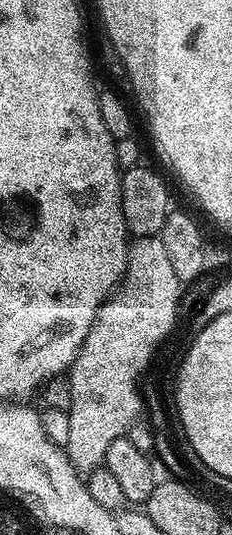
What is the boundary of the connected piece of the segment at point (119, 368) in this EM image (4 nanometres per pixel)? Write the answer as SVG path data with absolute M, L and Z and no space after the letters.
M142 236L137 240L131 241L128 246L128 261L126 263L126 272L120 283L115 289L114 293L103 302L102 307L98 310L98 314L94 317L94 323L89 330L88 336L85 338L84 344L78 350L77 356L74 358L73 364L67 373L66 379L71 391L71 407L67 410L68 418L68 440L64 447L66 455L69 457L70 462L75 469L82 474L88 474L90 471L95 470L97 467L101 467L106 461L106 453L108 452L109 445L112 444L112 440L123 437L127 433L126 430L134 421L137 420L138 414L143 413L144 410L144 394L140 389L140 382L138 386L138 377L146 370L146 365L154 358L154 353L158 350L158 345L169 336L174 330L174 321L178 318L178 301L182 298L182 290L184 290L183 283L178 281L176 272L172 269L172 260L168 260L168 252L164 252L164 244L161 237L158 236Z

